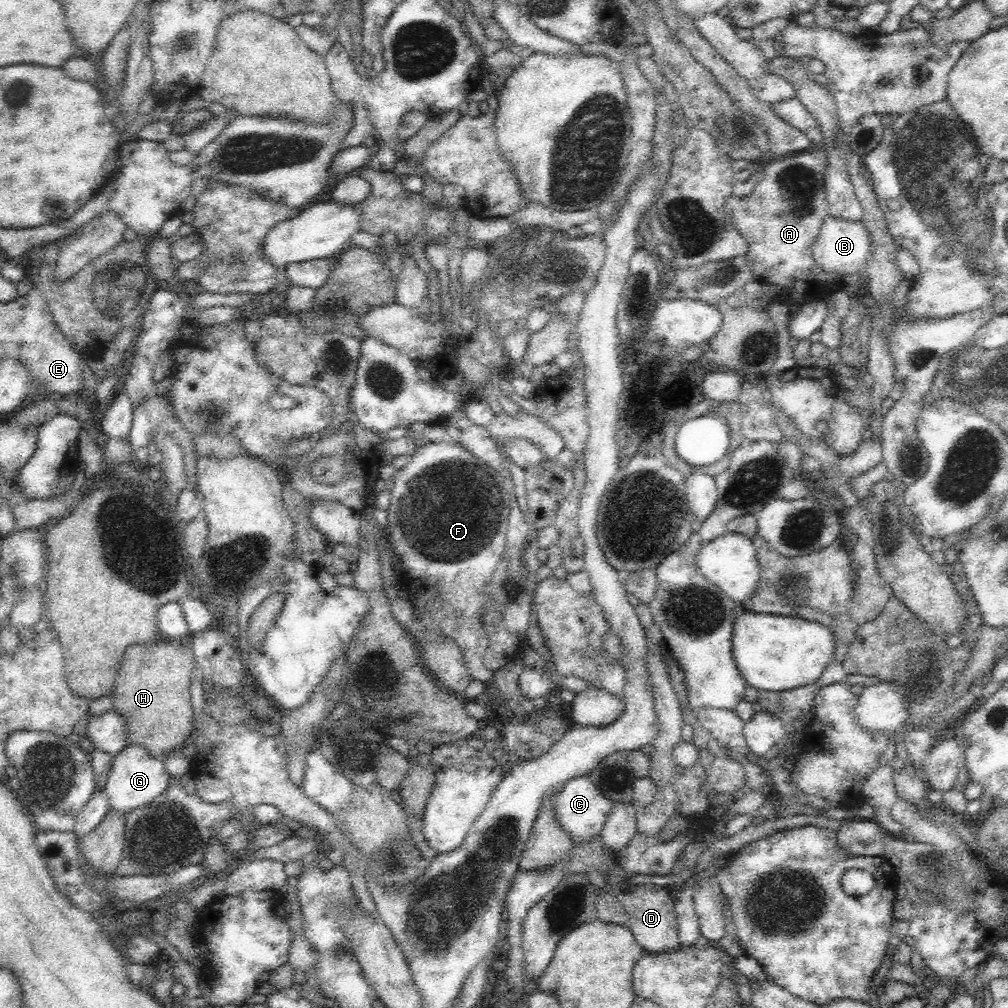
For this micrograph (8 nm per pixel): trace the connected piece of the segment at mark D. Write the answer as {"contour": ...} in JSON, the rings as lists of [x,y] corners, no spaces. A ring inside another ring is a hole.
{"contour":[[[654,886],[647,894],[645,890],[634,887],[616,888],[617,901],[628,915],[626,926],[633,932],[636,942],[649,953],[678,950],[681,940],[677,929],[677,918],[674,911],[675,899],[671,897],[672,887]]]}

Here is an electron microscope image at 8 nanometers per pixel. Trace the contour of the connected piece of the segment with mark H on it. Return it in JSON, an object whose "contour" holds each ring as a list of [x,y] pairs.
{"contour":[[[176,639],[164,640],[162,644],[132,644],[126,648],[116,676],[116,684],[110,694],[113,698],[113,709],[125,718],[129,745],[140,745],[150,756],[160,758],[189,743],[195,725],[191,703],[191,678],[195,668],[192,646],[182,646]]]}

